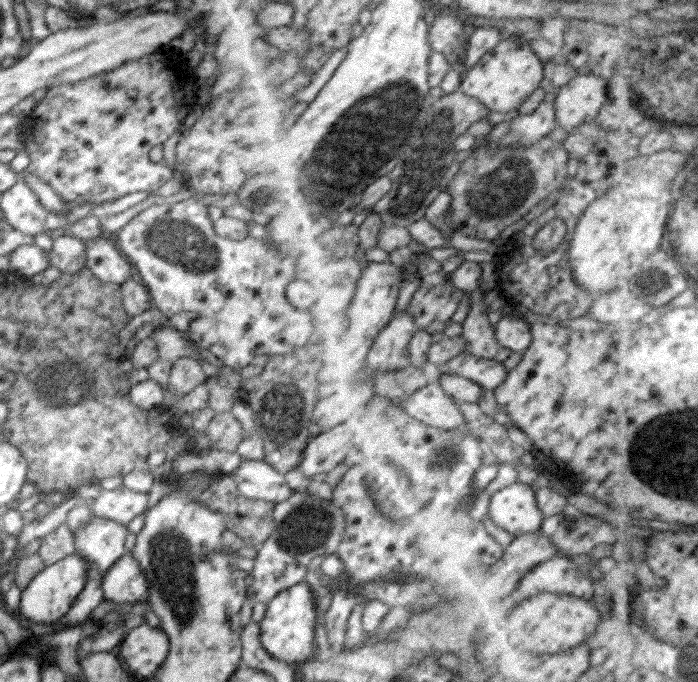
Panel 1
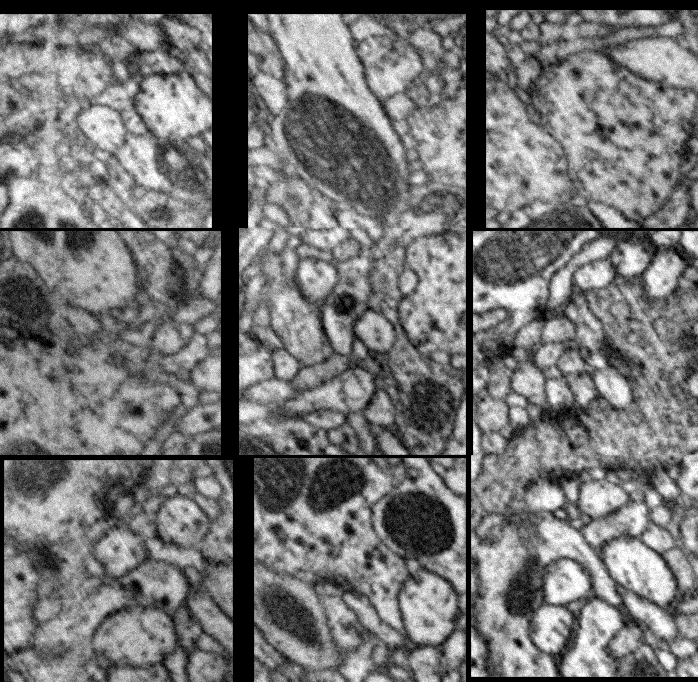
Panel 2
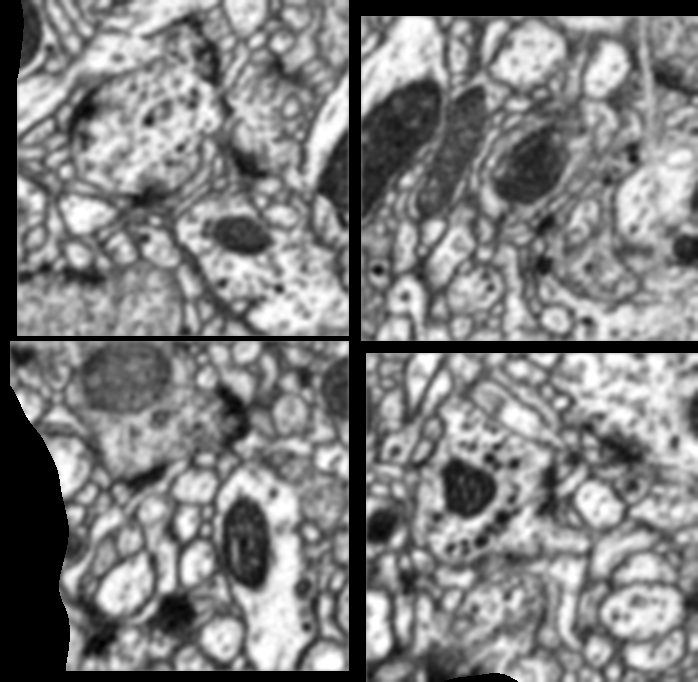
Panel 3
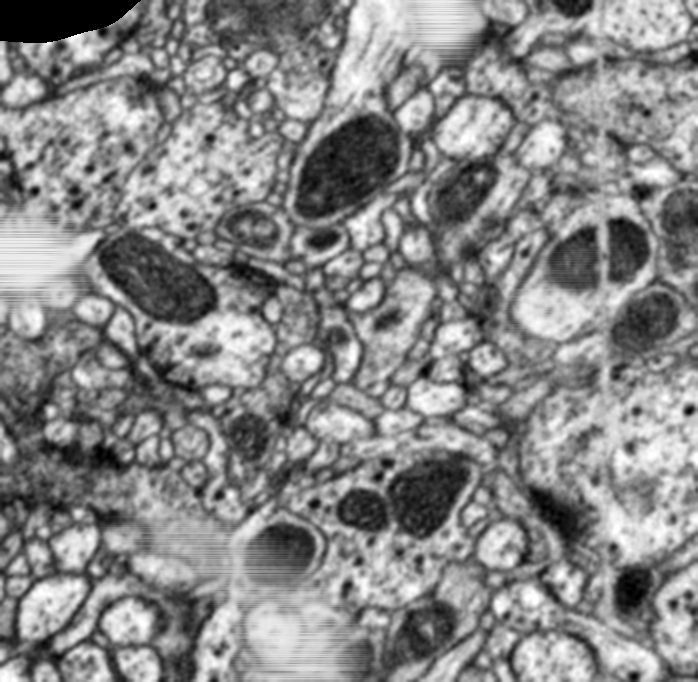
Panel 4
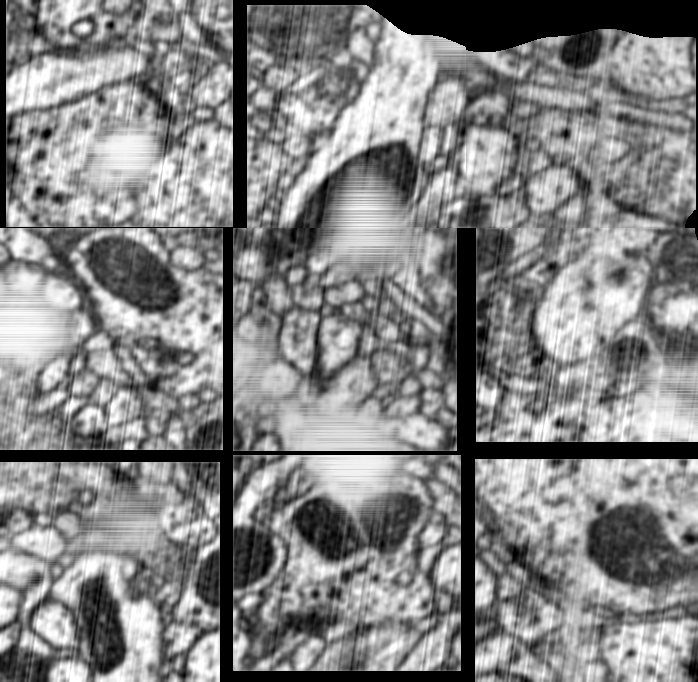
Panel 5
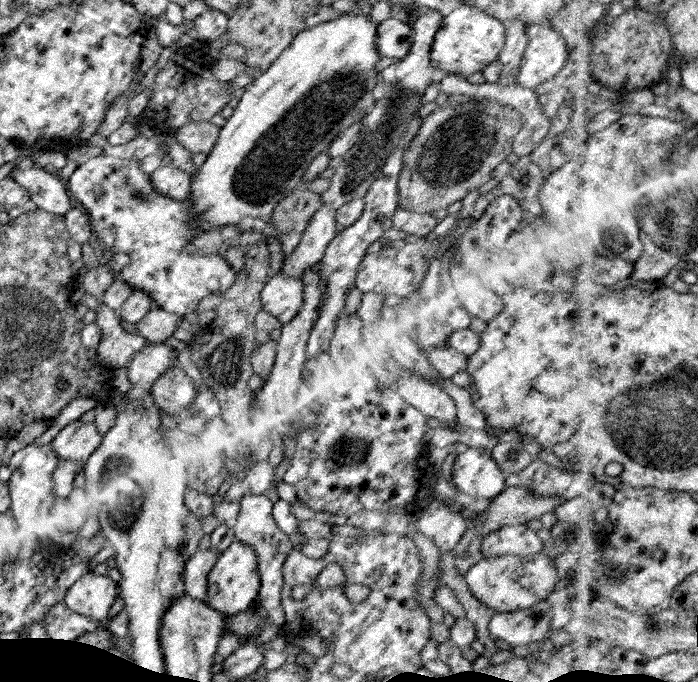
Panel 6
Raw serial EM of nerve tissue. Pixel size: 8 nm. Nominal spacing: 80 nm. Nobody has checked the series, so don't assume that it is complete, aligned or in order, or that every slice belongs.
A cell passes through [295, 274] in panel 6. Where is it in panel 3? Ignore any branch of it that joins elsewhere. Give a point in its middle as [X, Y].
[403, 257]

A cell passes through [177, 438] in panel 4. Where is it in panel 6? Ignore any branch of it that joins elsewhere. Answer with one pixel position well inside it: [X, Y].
[174, 392]

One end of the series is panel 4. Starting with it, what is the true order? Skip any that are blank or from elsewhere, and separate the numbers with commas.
4, 2, 5, 1, 3, 6

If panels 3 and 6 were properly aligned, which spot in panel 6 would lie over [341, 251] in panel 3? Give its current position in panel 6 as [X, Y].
[231, 220]

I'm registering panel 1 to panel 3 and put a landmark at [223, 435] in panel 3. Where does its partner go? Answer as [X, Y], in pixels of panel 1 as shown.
[158, 451]

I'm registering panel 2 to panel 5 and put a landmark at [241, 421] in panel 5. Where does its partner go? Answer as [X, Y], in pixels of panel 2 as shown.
[407, 377]

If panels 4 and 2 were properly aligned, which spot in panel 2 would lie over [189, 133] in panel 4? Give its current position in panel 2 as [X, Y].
[503, 108]

